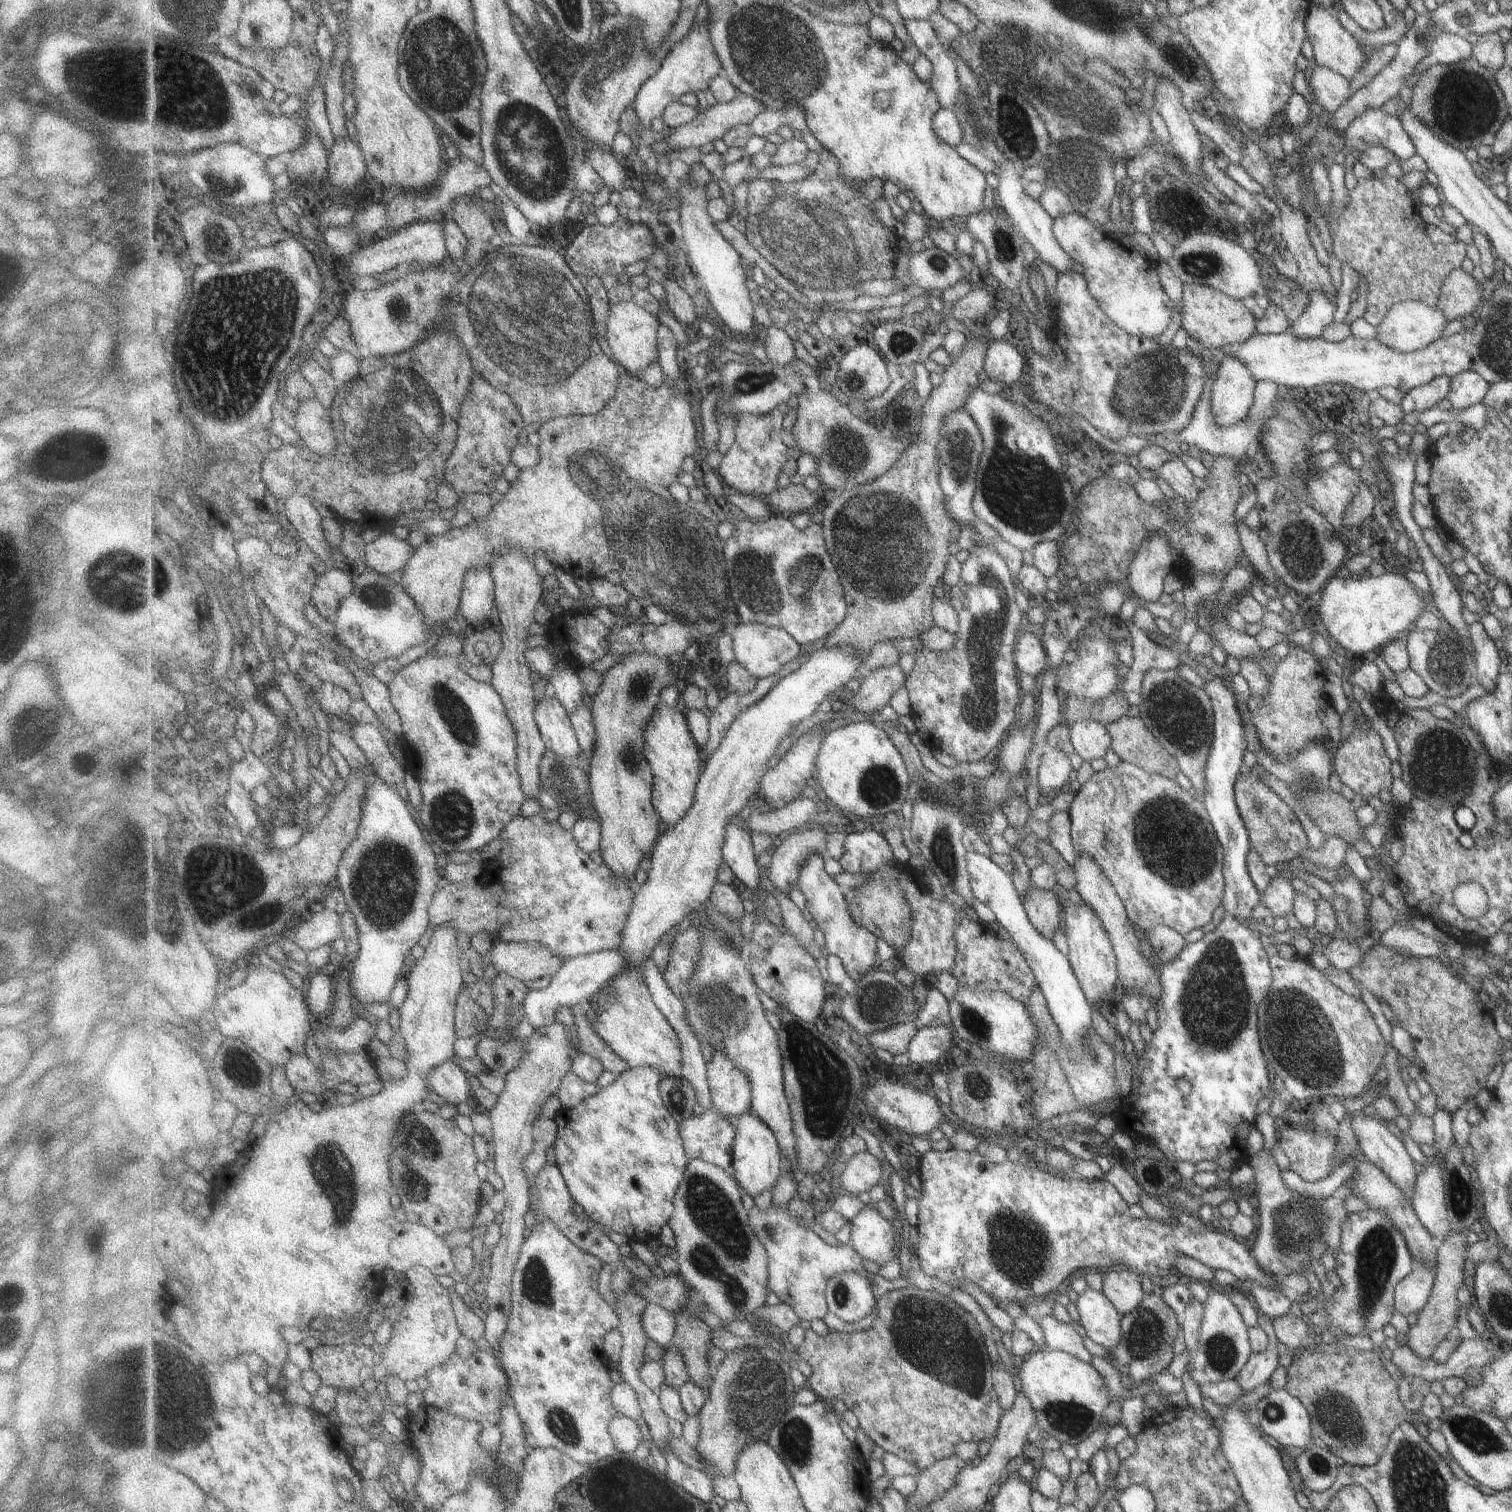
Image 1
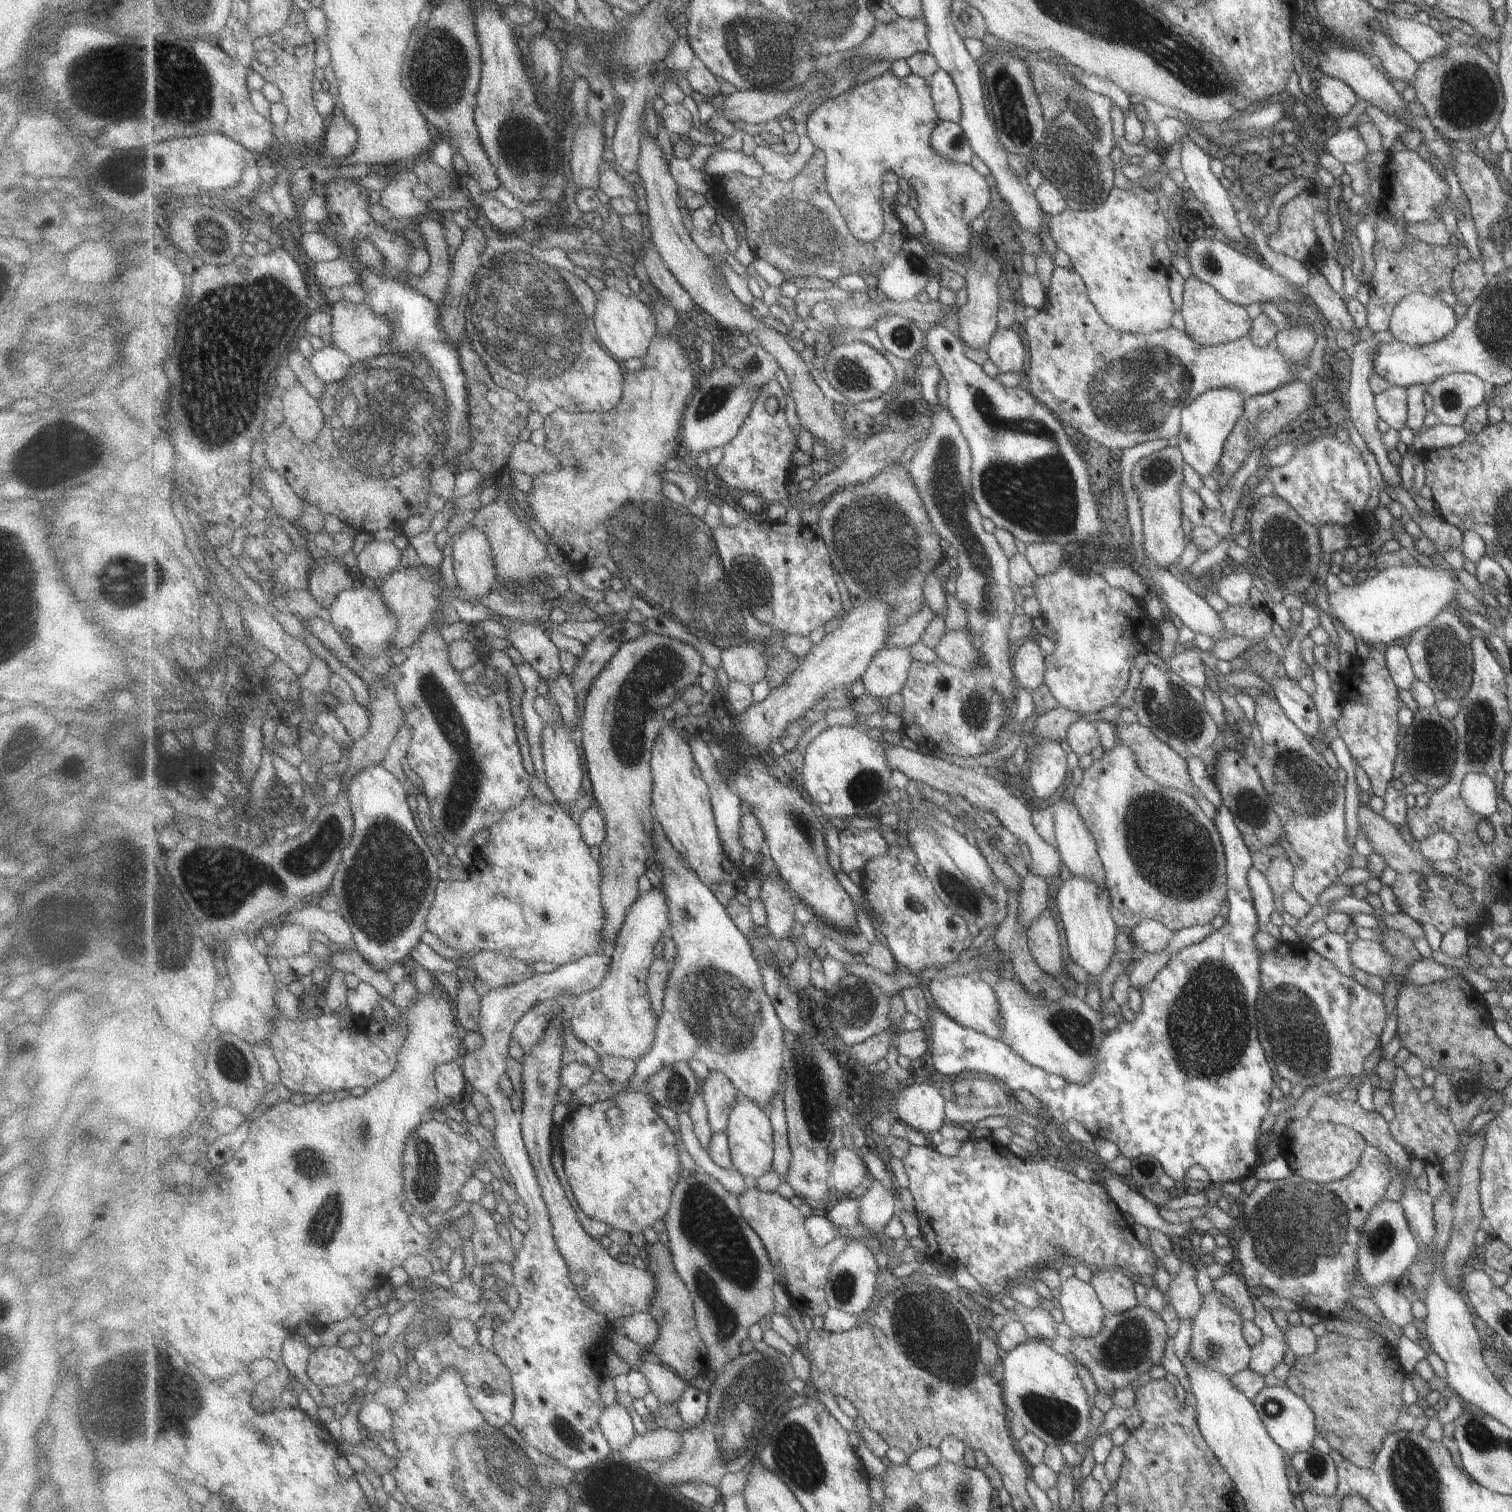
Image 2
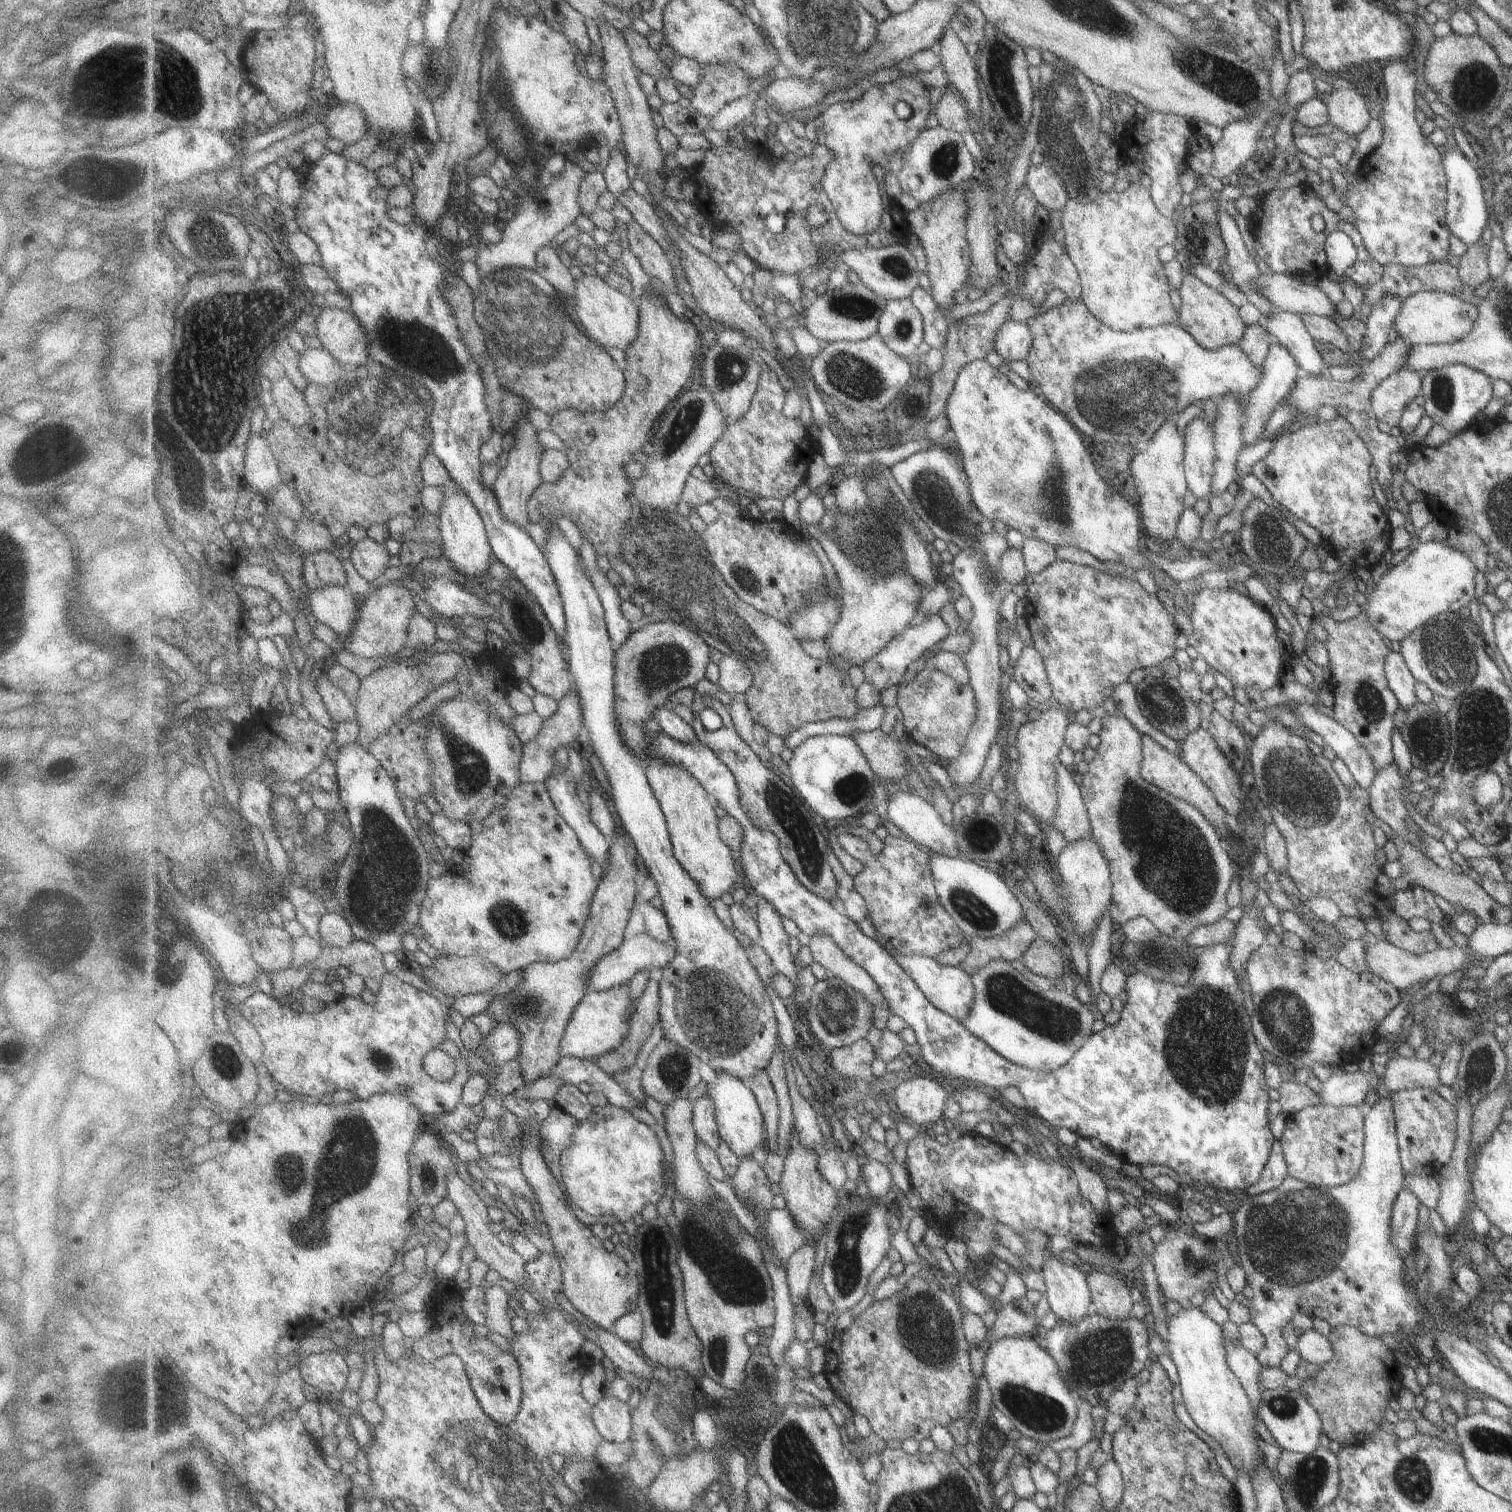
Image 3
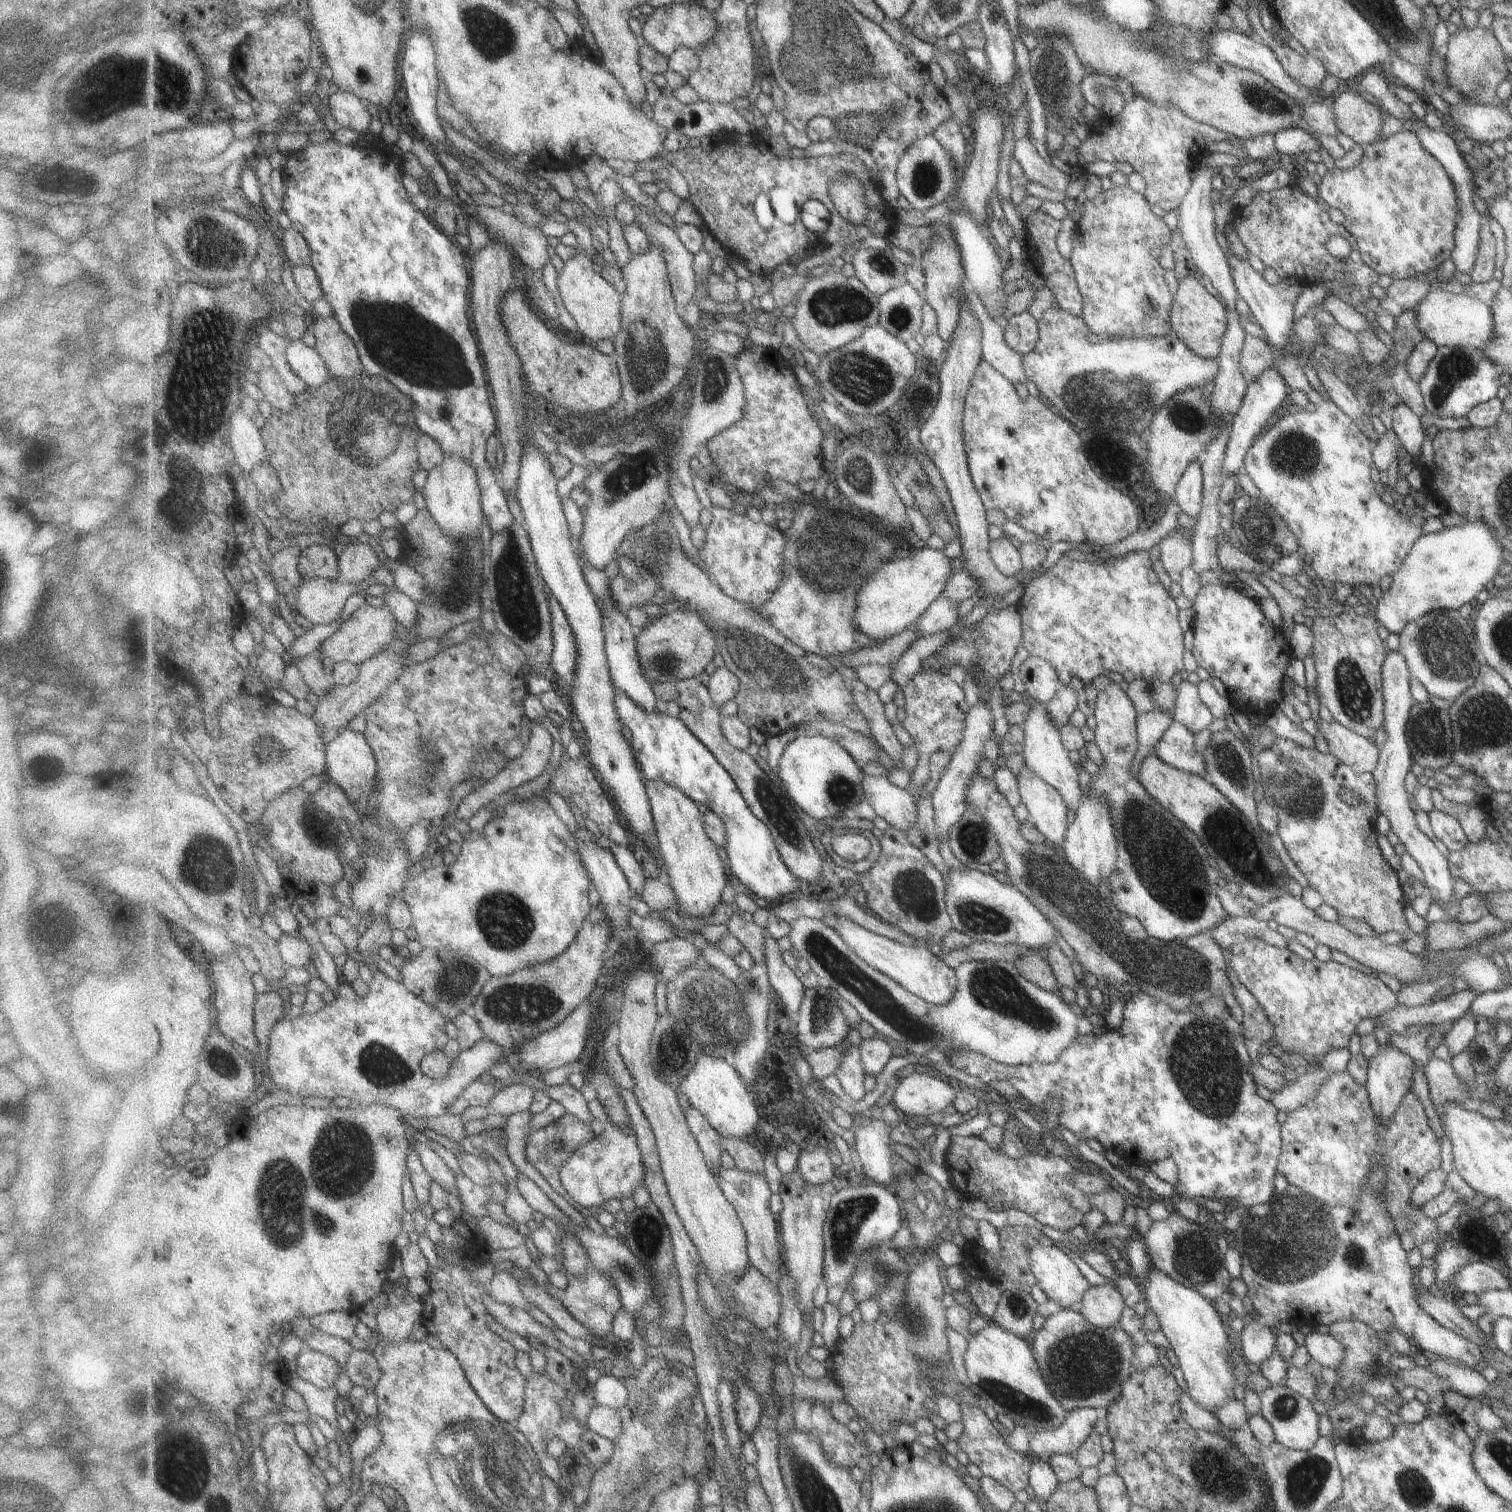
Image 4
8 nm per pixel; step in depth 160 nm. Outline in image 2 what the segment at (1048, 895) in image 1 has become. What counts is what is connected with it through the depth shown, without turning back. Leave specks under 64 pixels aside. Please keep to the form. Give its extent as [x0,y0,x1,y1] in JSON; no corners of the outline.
[1026,909,1065,976]

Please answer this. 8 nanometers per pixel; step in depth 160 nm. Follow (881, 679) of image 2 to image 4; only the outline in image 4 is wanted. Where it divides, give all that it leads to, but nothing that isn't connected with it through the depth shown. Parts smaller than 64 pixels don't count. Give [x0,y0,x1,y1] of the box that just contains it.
[917,597,959,638]

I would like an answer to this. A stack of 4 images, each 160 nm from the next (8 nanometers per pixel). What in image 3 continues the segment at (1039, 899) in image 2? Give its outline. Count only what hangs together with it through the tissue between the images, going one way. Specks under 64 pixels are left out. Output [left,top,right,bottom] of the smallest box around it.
[959,919,1038,975]

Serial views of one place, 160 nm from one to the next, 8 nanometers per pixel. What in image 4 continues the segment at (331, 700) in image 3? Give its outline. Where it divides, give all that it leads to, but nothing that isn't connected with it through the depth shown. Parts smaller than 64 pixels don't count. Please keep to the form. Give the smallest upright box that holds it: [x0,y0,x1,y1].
[295,650,335,697]

